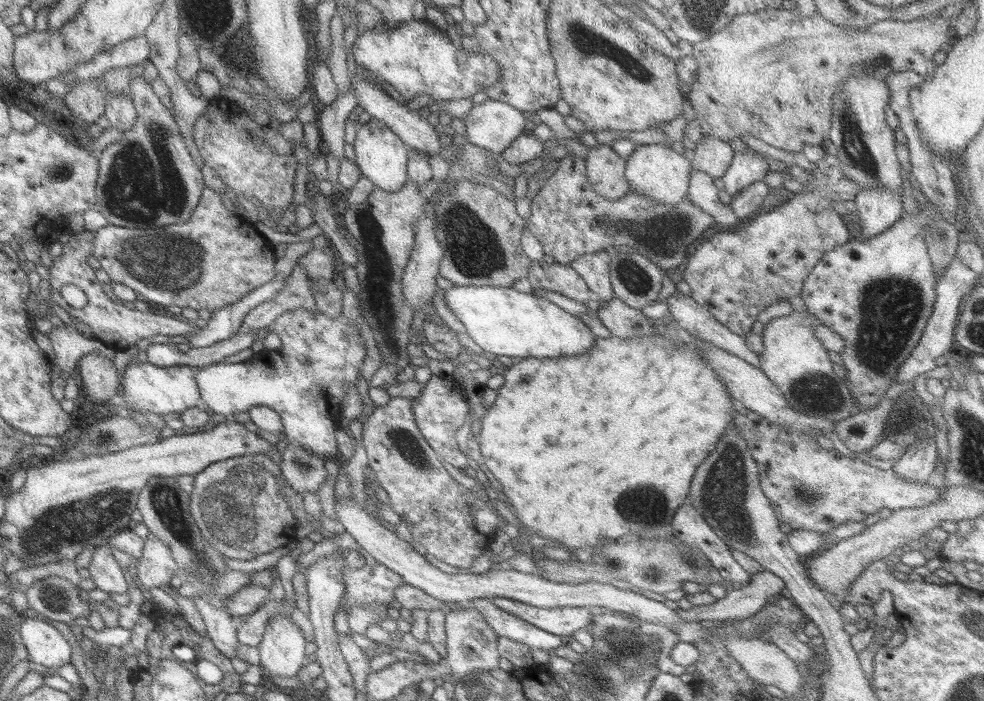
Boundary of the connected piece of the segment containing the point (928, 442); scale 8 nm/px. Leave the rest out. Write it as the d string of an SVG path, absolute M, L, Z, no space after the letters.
M922 438L916 444L908 447L908 450L895 461L892 470L896 476L908 482L916 484L927 484L928 478L936 467L938 458L938 448L936 448L935 438Z

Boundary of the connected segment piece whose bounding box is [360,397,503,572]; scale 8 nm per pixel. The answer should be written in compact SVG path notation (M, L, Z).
M395 397L382 408L377 408L366 417L366 422L361 424L361 442L364 444L368 457L368 468L390 499L392 510L400 516L410 529L414 540L417 540L431 555L454 568L459 572L467 572L475 568L484 558L488 546L494 541L496 528L503 523L502 517L496 515L490 505L454 480L450 473L440 462L440 456L424 440L420 429L416 427L413 414L413 402L406 398Z

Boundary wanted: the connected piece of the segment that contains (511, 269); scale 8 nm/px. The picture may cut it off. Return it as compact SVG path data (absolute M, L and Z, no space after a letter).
M460 179L456 181L454 191L440 195L432 210L436 216L436 240L444 250L440 278L456 286L512 287L516 281L528 277L532 262L521 245L521 238L526 235L526 223L516 212L515 200L504 198L490 186Z

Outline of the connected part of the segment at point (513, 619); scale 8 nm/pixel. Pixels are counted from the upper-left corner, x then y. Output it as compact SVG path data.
M478 598L465 602L466 605L468 603L484 616L488 626L491 626L499 637L506 637L514 642L524 644L530 649L544 650L549 653L552 649L568 642L563 637L544 632L532 623L502 611L494 605L492 600Z

